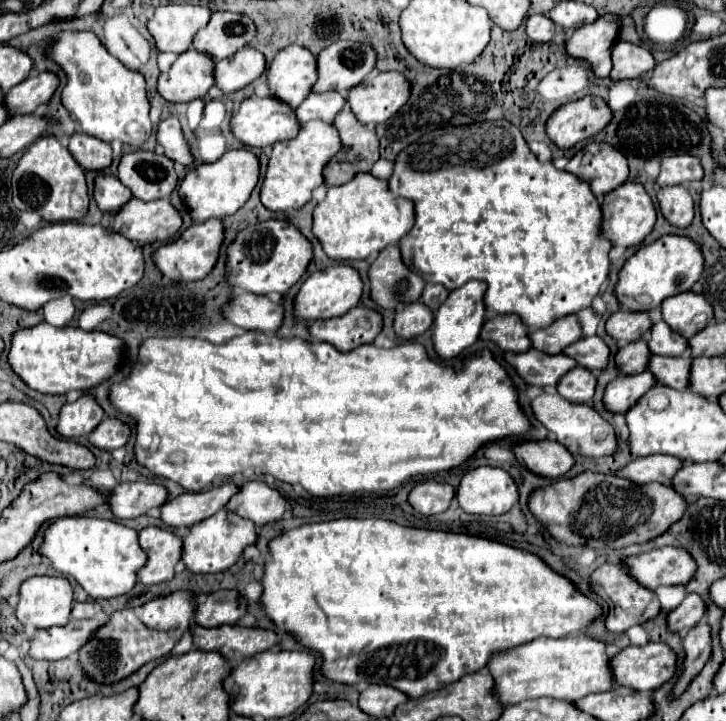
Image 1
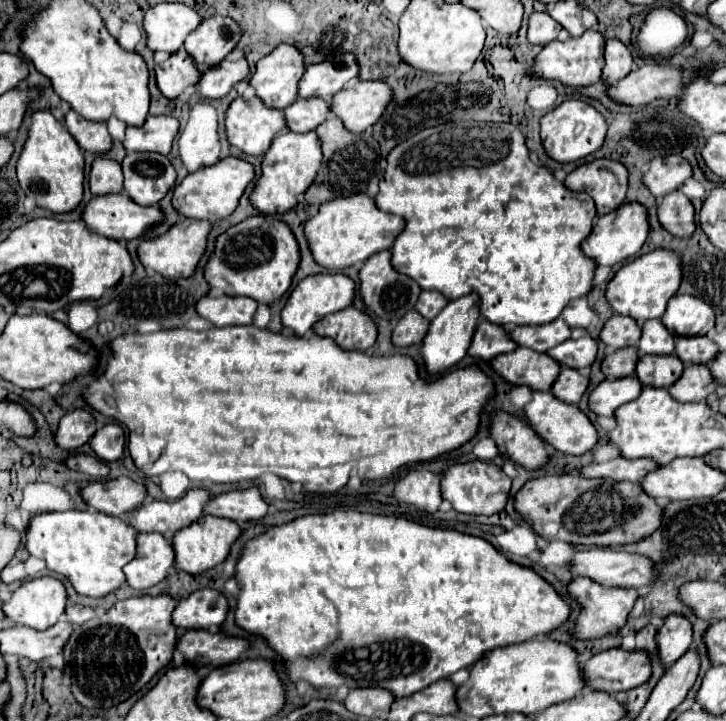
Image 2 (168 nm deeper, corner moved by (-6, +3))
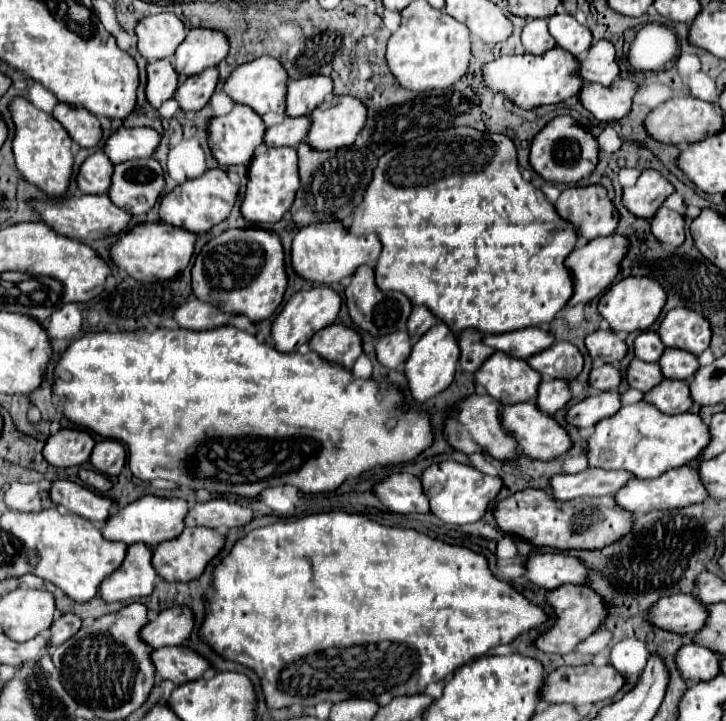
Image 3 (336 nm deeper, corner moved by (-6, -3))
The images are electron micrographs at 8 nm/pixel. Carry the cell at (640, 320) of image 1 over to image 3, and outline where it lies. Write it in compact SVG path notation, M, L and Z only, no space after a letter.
M596 330L594 334L586 336L584 344L594 360L602 360L606 364L618 364L628 352L624 340L612 330Z

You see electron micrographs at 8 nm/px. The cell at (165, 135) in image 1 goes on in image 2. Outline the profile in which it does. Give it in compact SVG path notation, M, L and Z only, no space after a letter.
M148 116L142 128L126 128L124 148L128 152L160 152L170 154L178 134L178 120L174 116Z

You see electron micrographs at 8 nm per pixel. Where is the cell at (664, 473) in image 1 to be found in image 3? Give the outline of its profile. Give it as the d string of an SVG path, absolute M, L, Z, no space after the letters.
M590 470L578 474L558 474L548 482L554 500L574 500L580 496L606 496L616 494L626 480L634 478L626 470Z

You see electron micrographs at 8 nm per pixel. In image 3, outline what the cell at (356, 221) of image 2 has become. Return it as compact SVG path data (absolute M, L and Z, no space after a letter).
M318 222L318 224L300 228L298 234L294 236L292 268L304 280L318 282L318 284L334 284L334 282L340 282L342 278L352 276L354 270L362 264L374 266L380 250L382 250L382 244L378 242L378 238L374 238L374 234L352 236L352 234L346 234L344 224Z

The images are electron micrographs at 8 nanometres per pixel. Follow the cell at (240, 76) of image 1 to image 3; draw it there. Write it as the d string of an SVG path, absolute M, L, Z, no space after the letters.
M210 68L210 70L204 70L202 74L196 74L194 78L186 78L174 98L178 100L180 108L186 112L186 110L200 110L208 104L214 88L218 84L218 70L216 68Z

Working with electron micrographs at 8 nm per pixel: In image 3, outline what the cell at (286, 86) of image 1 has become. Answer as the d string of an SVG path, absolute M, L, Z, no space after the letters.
M262 56L256 58L252 62L240 64L232 70L232 74L228 76L228 80L224 82L222 90L236 102L236 104L246 104L250 108L254 108L256 114L266 114L266 112L276 112L276 114L284 114L286 108L286 86L288 86L288 74L284 70L284 66L270 56Z

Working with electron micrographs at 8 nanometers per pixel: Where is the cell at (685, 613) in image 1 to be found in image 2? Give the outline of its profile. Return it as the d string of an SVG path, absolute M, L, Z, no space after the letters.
M670 614L656 634L664 664L676 662L692 644L692 622L684 614Z

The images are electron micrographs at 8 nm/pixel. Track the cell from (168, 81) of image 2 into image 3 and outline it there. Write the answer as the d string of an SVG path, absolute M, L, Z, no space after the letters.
M156 60L146 66L148 72L148 84L146 84L146 100L158 108L164 100L174 96L174 90L178 88L178 74L174 72L174 66L170 60Z

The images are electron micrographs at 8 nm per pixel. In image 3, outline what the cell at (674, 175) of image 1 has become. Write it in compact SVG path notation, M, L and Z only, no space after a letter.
M644 170L632 188L622 190L622 202L636 218L650 220L672 192L674 186L656 170Z

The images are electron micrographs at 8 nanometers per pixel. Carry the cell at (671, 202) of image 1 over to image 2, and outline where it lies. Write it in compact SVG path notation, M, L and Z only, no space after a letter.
M680 190L666 194L658 206L660 224L678 238L688 238L696 230L694 214L694 204Z

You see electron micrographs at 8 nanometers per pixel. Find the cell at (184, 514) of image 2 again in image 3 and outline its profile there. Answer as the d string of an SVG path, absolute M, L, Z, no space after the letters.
M148 494L148 496L134 500L132 504L124 506L124 508L112 512L110 518L104 522L104 526L100 528L100 532L106 540L116 540L116 542L124 542L124 544L142 542L142 544L154 548L164 540L176 538L184 530L182 518L186 516L186 510L188 510L188 502L182 498L160 498L160 496Z

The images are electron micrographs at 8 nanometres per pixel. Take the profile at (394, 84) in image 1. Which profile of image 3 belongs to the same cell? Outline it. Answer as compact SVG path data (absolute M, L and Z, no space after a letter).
M334 96L322 102L310 114L310 130L306 142L314 150L332 150L348 146L366 122L366 108L350 96Z

